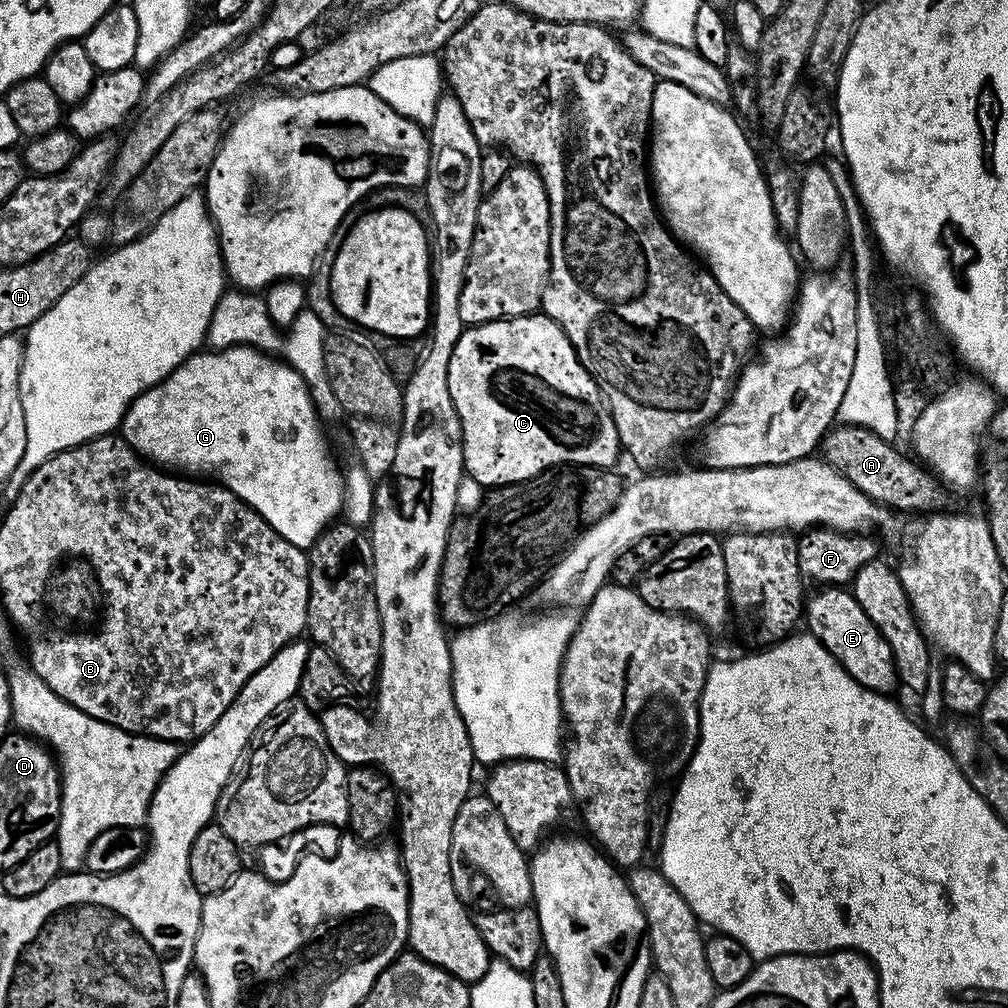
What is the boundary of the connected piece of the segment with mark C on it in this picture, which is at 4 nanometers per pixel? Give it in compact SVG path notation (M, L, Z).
M543 314L531 316L509 316L507 320L492 320L485 324L465 327L461 332L454 350L450 354L448 367L448 386L450 398L454 402L454 410L458 410L462 442L464 443L464 470L467 475L474 477L485 489L495 490L501 486L523 485L534 479L540 472L561 464L585 464L595 468L612 468L615 460L622 456L622 445L618 438L616 423L611 416L595 378L585 370L583 362L576 357L576 351L566 334L552 319Z

